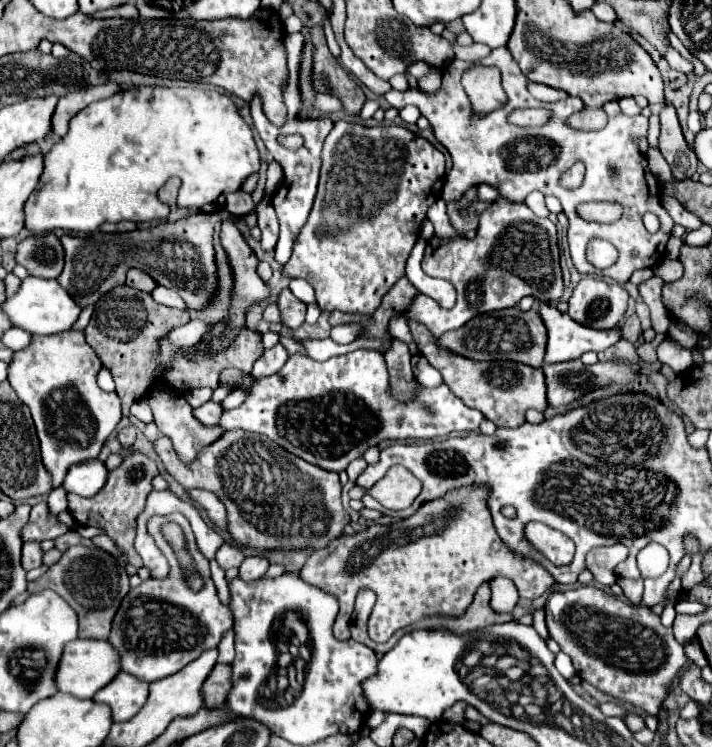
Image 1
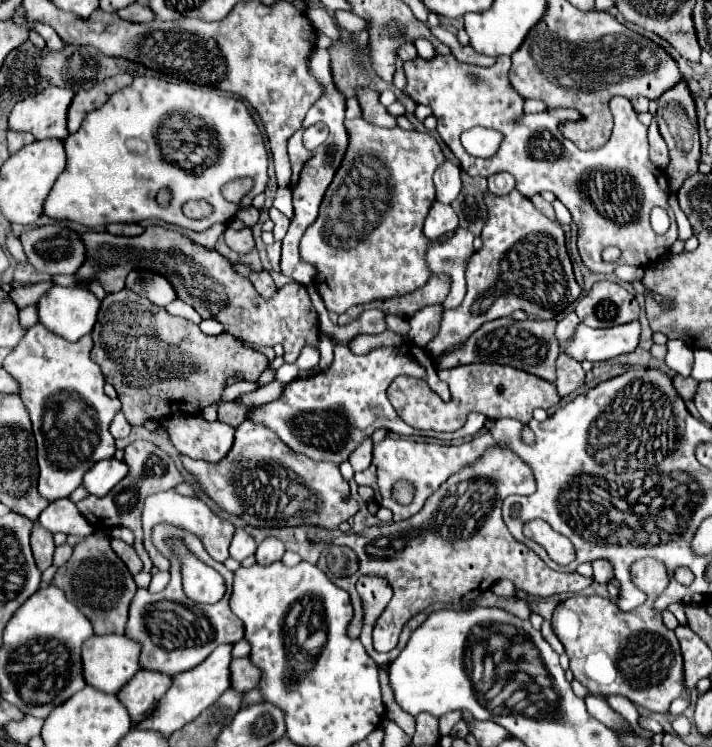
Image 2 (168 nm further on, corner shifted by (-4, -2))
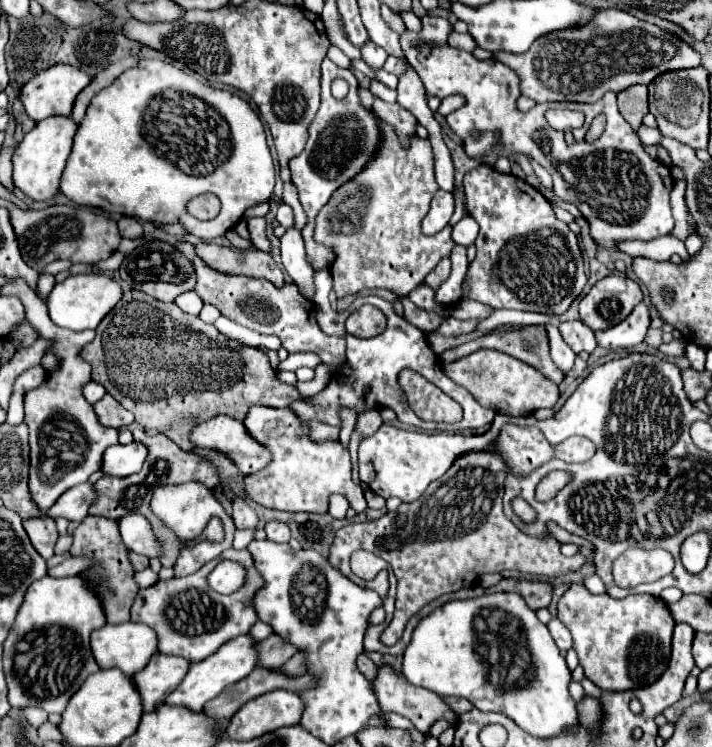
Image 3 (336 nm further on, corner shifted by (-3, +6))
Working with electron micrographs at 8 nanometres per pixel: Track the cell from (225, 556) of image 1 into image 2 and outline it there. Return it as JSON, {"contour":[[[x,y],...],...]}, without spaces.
{"contour":[[[236,528],[234,538],[232,538],[232,544],[230,544],[230,556],[242,562],[250,554],[254,554],[254,550],[256,550],[254,538],[244,528]]]}

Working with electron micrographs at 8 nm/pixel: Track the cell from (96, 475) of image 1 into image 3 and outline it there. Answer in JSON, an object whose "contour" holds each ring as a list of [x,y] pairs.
{"contour":[[[131,442],[127,446],[115,444],[109,450],[105,450],[101,472],[105,476],[115,476],[115,478],[131,476],[141,470],[145,456],[147,456],[147,448],[139,442]]]}

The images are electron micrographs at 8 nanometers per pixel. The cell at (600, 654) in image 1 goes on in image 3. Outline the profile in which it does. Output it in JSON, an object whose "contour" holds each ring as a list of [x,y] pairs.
{"contour":[[[573,584],[557,604],[557,618],[569,628],[573,636],[573,650],[579,656],[579,664],[585,670],[585,676],[597,684],[601,690],[633,690],[635,686],[647,686],[655,682],[669,664],[671,638],[675,620],[667,604],[651,594],[633,594],[623,600],[615,600],[609,594],[591,594],[585,586]]]}

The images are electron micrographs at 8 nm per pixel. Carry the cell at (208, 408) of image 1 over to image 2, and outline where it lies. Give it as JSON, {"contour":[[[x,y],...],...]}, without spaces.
{"contour":[[[276,380],[276,382],[270,382],[266,386],[262,386],[258,392],[240,396],[238,400],[242,404],[248,404],[248,406],[252,406],[252,404],[268,404],[268,402],[274,402],[282,392],[284,392],[284,382]]]}

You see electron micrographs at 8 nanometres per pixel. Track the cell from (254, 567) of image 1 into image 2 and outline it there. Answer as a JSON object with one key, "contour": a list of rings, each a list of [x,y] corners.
{"contour":[[[268,536],[264,538],[260,544],[258,544],[258,550],[256,550],[256,562],[262,562],[262,564],[268,564],[268,562],[276,562],[282,558],[284,554],[284,542],[280,538],[274,538],[274,536]]]}

